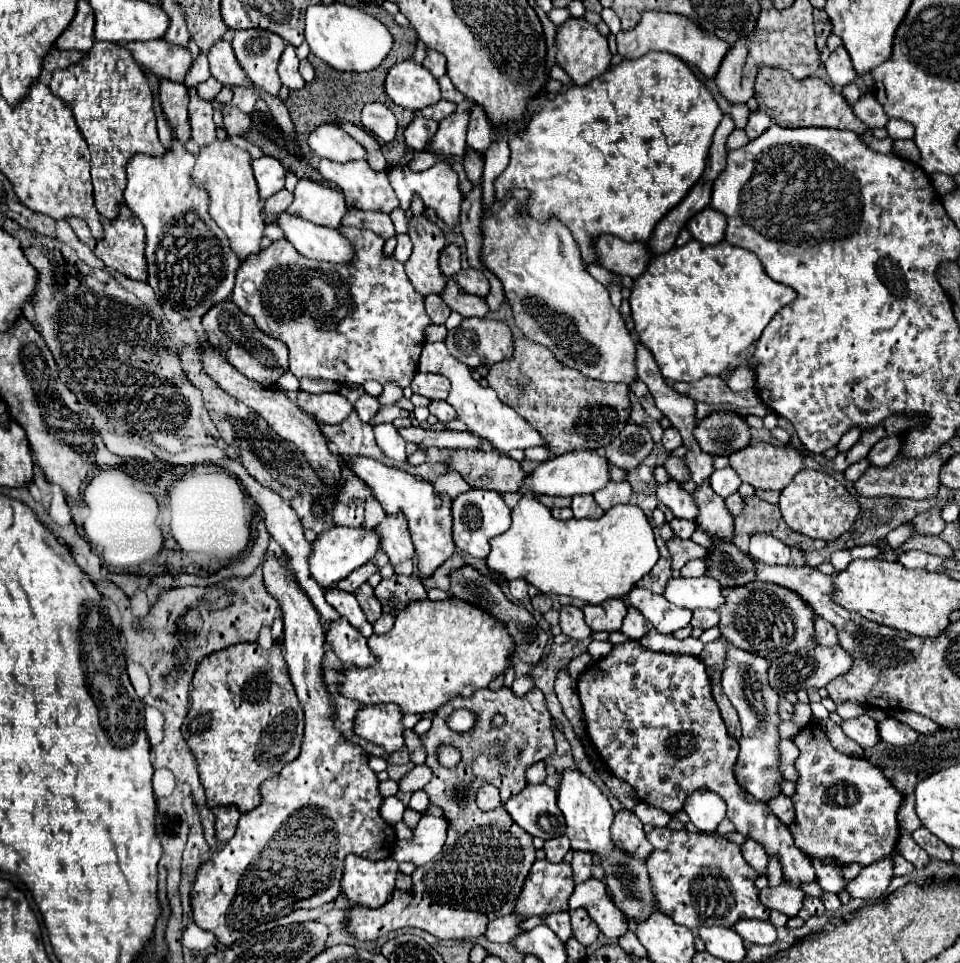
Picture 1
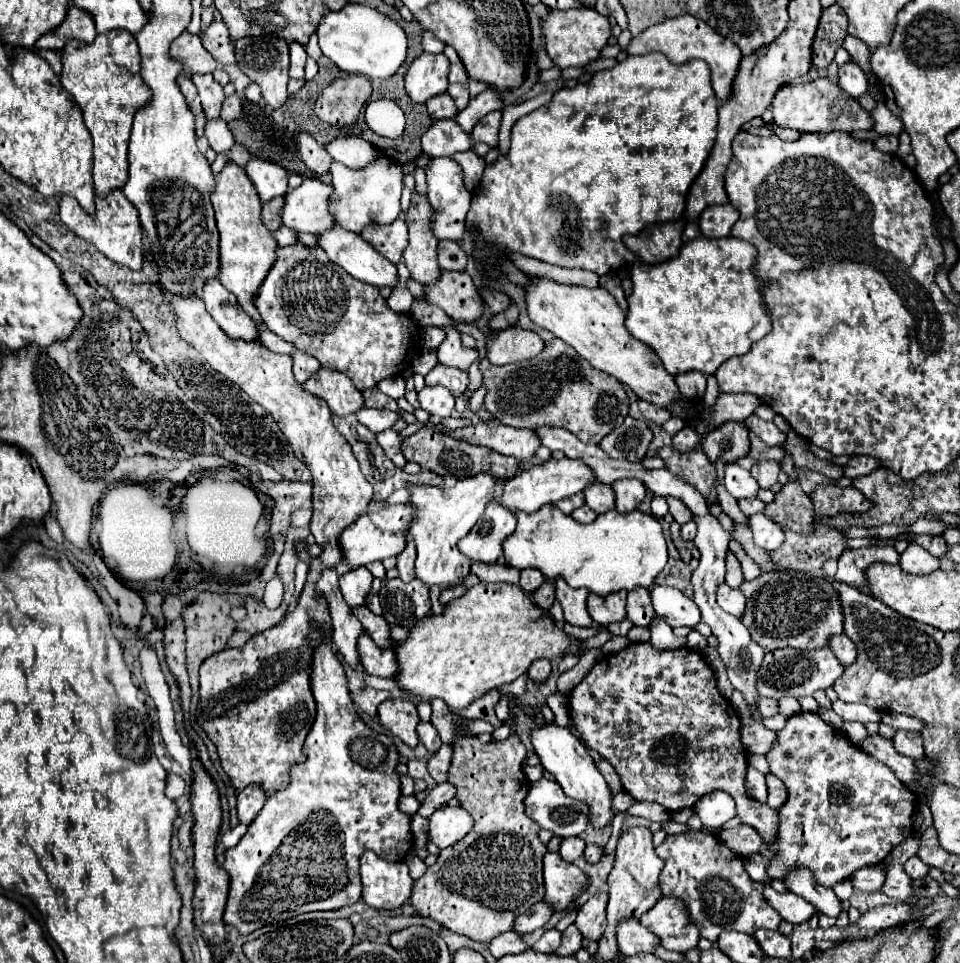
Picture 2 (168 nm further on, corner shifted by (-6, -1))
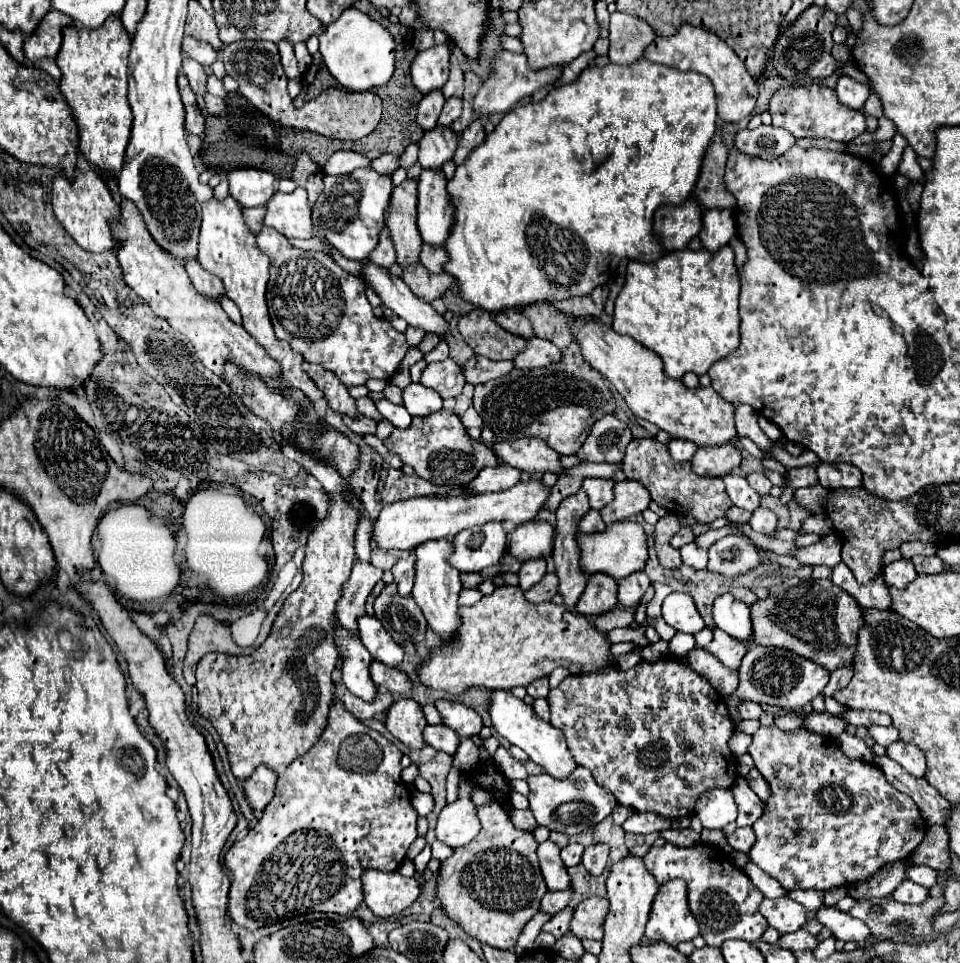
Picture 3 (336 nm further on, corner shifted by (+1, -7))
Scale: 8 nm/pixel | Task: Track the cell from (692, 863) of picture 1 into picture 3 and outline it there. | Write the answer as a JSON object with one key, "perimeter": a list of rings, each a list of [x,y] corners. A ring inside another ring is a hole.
{"perimeter":[[[667,843],[663,847],[653,847],[643,857],[647,869],[653,873],[659,885],[671,879],[685,879],[687,881],[687,899],[695,919],[699,919],[703,927],[705,943],[711,947],[721,947],[727,939],[743,939],[747,943],[761,941],[769,923],[759,913],[759,903],[763,895],[753,887],[751,879],[737,867],[733,867],[727,855],[715,847],[705,843],[695,843],[691,847],[679,847]]]}

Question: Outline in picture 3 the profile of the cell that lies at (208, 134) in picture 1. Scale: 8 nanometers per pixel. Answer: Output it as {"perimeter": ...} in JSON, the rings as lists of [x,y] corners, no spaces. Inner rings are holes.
{"perimeter":[[[183,55],[183,71],[189,79],[193,93],[199,95],[199,97],[205,97],[207,95],[207,73],[205,73],[205,69],[197,61]]]}

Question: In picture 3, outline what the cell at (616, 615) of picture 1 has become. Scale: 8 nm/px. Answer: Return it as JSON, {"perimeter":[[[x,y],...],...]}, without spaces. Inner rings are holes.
{"perimeter":[[[595,575],[587,581],[585,593],[577,603],[577,611],[585,617],[597,617],[617,607],[617,581],[607,575]]]}

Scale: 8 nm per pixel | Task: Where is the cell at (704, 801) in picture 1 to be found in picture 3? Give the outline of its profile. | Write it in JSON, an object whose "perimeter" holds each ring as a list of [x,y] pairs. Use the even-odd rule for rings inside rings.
{"perimeter":[[[711,789],[701,795],[693,815],[707,829],[723,829],[727,823],[733,823],[737,817],[737,807],[731,789]]]}

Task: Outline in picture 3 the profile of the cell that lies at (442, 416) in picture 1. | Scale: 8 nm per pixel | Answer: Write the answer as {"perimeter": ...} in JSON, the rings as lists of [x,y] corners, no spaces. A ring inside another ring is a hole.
{"perimeter":[[[411,383],[403,389],[403,405],[413,417],[425,417],[441,411],[443,399],[437,391],[427,389],[421,383]]]}

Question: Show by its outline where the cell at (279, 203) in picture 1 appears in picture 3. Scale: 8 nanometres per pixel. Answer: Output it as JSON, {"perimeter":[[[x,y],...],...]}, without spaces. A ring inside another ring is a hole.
{"perimeter":[[[253,207],[253,209],[245,209],[243,217],[245,217],[245,223],[249,225],[249,229],[257,235],[263,227],[263,219],[265,219],[265,213],[267,213],[267,207]]]}

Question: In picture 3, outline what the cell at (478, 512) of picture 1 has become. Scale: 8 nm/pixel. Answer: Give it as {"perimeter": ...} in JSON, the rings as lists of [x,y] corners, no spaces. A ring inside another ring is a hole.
{"perimeter":[[[497,521],[471,527],[455,535],[455,551],[449,563],[463,571],[481,571],[489,565],[499,563],[505,553],[505,531]]]}

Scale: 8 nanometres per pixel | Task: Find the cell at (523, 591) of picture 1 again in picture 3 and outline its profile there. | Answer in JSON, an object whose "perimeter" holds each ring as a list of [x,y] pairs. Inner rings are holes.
{"perimeter":[[[533,559],[529,563],[525,563],[519,569],[519,589],[527,591],[529,587],[533,587],[543,575],[545,575],[545,561],[543,559]]]}

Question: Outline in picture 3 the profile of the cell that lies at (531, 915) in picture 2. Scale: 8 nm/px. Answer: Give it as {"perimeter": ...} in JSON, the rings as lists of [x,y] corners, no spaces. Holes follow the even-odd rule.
{"perimeter":[[[555,891],[555,893],[545,893],[545,897],[541,899],[541,905],[539,905],[539,911],[541,913],[547,913],[547,915],[555,915],[559,913],[561,909],[567,907],[569,899],[571,899],[571,893],[573,891]]]}

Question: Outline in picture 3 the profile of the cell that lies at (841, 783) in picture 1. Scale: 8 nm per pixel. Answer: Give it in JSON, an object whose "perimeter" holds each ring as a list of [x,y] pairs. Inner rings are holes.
{"perimeter":[[[771,725],[771,727],[759,727],[757,733],[753,733],[753,743],[749,747],[749,755],[753,757],[755,761],[755,767],[759,769],[759,773],[765,777],[765,781],[769,783],[771,787],[771,797],[769,801],[765,803],[765,811],[763,815],[757,819],[757,823],[753,825],[755,829],[755,835],[757,835],[757,841],[755,845],[751,847],[749,851],[749,857],[751,861],[763,869],[767,875],[771,875],[775,881],[779,881],[779,885],[787,891],[793,891],[793,889],[815,889],[815,891],[827,891],[827,889],[833,889],[833,887],[847,887],[851,883],[857,883],[861,879],[867,879],[869,875],[877,873],[885,863],[893,863],[893,861],[901,861],[901,859],[907,859],[913,849],[921,843],[923,839],[923,833],[925,833],[925,825],[923,825],[923,819],[921,819],[921,813],[917,811],[917,805],[913,803],[913,799],[909,799],[905,793],[899,793],[893,785],[887,783],[885,775],[871,763],[863,763],[863,761],[857,761],[857,759],[849,759],[841,749],[839,745],[835,743],[835,739],[831,737],[823,737],[819,733],[813,733],[805,727],[801,729],[795,729],[795,731],[783,731],[779,729],[777,725]]]}

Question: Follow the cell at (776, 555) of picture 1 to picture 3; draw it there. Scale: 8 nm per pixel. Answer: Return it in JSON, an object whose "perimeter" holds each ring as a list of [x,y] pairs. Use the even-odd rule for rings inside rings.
{"perimeter":[[[759,507],[759,509],[753,513],[753,517],[751,517],[749,525],[751,525],[751,529],[753,529],[753,531],[757,531],[757,533],[761,533],[761,535],[765,535],[765,537],[769,537],[769,535],[775,531],[777,517],[775,517],[775,513],[773,513],[773,511]]]}

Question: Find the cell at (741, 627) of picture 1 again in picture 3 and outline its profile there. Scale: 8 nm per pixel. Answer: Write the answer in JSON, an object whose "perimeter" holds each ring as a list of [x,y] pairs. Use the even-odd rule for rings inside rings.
{"perimeter":[[[787,577],[783,583],[769,589],[767,599],[759,599],[751,605],[751,641],[763,647],[789,649],[833,671],[837,665],[851,665],[857,643],[855,633],[857,627],[861,627],[861,615],[863,611],[855,599],[833,585],[829,579],[817,581]]]}

